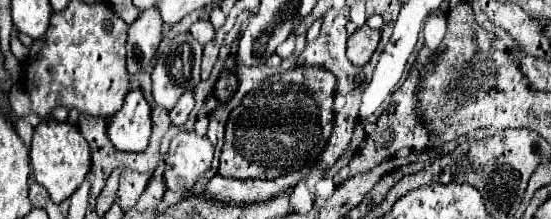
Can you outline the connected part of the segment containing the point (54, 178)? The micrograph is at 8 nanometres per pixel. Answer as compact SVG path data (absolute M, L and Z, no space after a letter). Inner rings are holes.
M45 119L35 127L33 141L31 141L31 167L35 181L43 185L53 203L61 203L69 199L77 187L83 183L85 175L91 169L91 149L85 137L73 127L69 121L59 123L55 119Z

